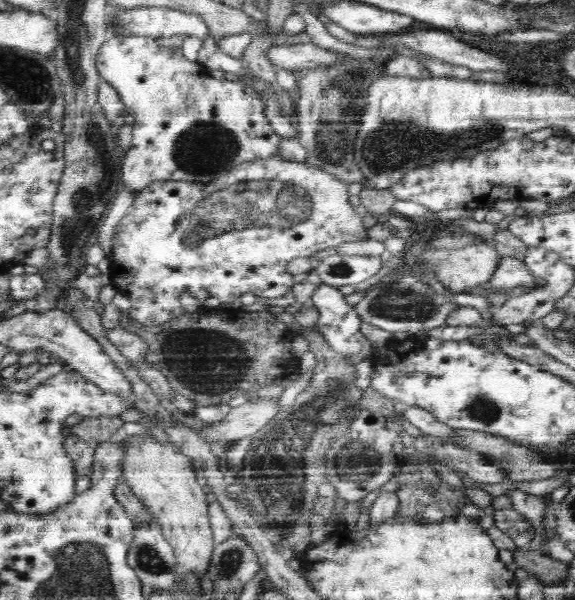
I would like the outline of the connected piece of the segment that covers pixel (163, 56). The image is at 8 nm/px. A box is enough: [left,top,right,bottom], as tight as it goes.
[96,35,284,190]

